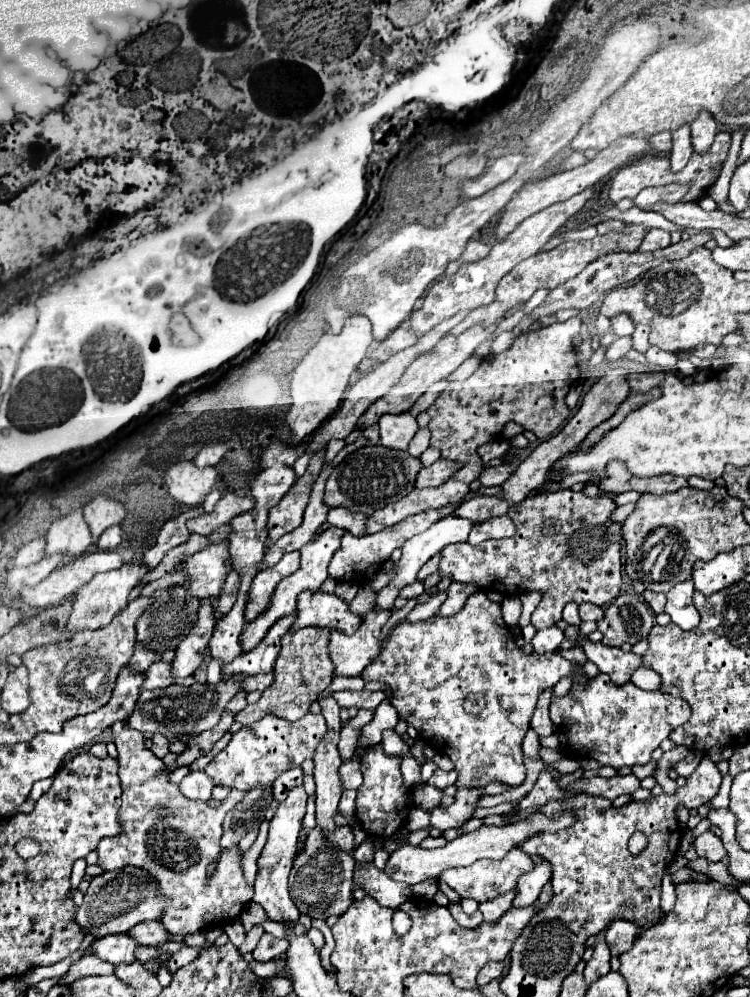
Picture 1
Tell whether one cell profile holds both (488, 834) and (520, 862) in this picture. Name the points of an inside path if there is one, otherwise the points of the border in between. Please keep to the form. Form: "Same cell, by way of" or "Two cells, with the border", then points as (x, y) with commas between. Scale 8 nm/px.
Two cells, with the border (438, 879), (440, 874), (445, 872), (445, 869), (468, 867), (475, 861), (484, 858), (490, 860), (503, 859), (513, 847), (517, 846)

